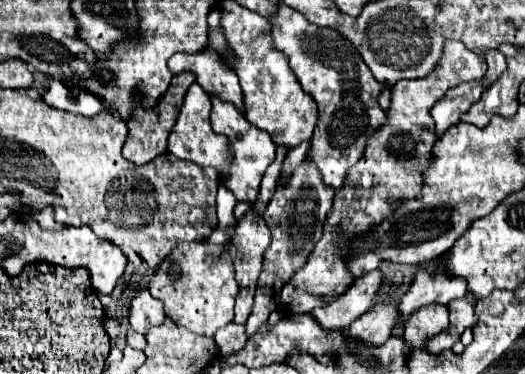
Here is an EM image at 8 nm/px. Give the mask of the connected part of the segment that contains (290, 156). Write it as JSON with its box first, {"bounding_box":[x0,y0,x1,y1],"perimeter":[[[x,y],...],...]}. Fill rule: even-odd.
{"bounding_box":[281,140,311,182],"perimeter":[[[311,140],[303,141],[298,146],[289,150],[287,156],[285,157],[281,170],[281,180],[282,182],[288,182],[292,172],[300,166],[304,161],[306,153],[311,146]]]}

